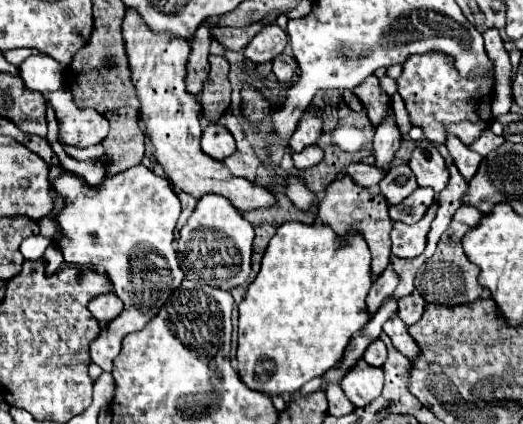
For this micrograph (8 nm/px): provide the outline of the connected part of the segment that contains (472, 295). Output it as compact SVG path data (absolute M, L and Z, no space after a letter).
M451 222L447 232L439 240L435 256L431 256L431 260L425 260L423 268L419 268L415 276L415 288L421 292L421 296L427 302L455 306L455 304L467 304L485 296L485 288L477 282L477 266L471 260L467 260L463 252L461 240L467 234L467 230L469 230L467 224Z

